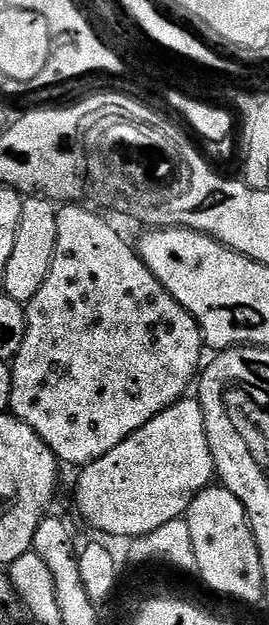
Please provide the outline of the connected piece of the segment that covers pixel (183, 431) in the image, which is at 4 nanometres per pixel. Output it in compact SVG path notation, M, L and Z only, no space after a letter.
M183 398L170 408L165 408L160 414L153 416L143 428L133 432L124 442L120 442L120 446L116 446L116 450L108 450L108 454L104 454L104 458L96 458L96 462L85 465L79 472L82 473L78 476L78 489L74 492L74 500L78 503L79 514L98 532L107 532L110 536L137 538L147 536L152 530L160 530L160 526L164 526L164 522L183 519L184 513L196 498L196 494L200 494L206 488L211 487L216 476L212 450L208 446L208 434L204 426L204 410L200 406L200 402L196 398Z

